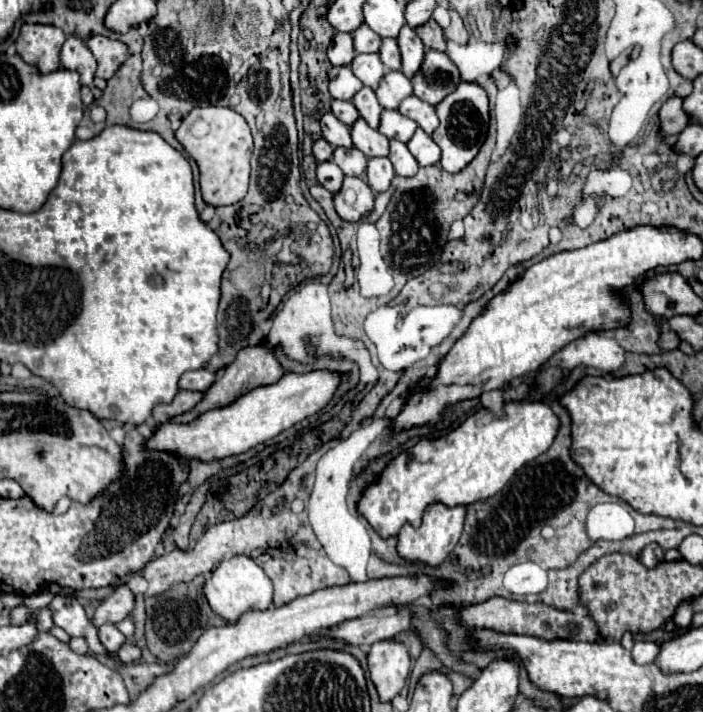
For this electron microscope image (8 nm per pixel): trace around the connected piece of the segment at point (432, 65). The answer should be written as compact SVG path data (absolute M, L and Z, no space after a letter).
M427 50L423 66L411 82L415 88L415 96L431 106L437 106L459 86L461 74L445 52Z

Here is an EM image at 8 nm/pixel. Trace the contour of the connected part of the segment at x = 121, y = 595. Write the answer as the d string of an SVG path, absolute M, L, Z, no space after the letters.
M123 584L119 588L115 588L115 592L97 606L97 610L93 614L93 624L103 626L107 622L111 622L111 624L121 622L123 618L127 618L131 614L131 610L133 610L133 594Z

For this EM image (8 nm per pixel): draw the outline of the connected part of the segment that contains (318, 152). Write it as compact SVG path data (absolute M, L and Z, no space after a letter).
M319 138L319 140L313 144L313 154L315 154L317 162L329 162L329 160L333 158L333 146L331 146L327 140Z

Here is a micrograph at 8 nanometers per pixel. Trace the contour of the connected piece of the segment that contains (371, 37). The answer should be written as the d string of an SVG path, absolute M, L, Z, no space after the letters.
M361 24L355 32L353 32L353 42L355 42L355 50L357 52L379 52L381 48L381 38L379 34L375 34L369 26Z

